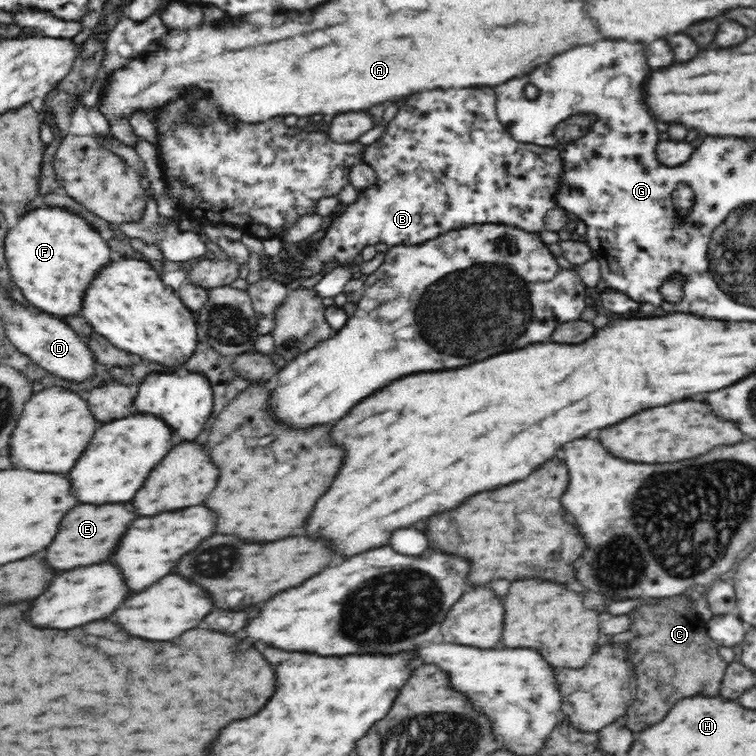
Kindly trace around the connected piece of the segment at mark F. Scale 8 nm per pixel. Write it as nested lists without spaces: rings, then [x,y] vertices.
[[[36,208],[6,234],[5,257],[12,280],[26,300],[46,314],[64,318],[82,310],[84,292],[110,262],[110,246],[80,216],[62,208]]]

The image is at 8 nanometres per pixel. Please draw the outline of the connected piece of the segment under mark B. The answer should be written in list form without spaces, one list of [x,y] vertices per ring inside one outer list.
[[[450,88],[450,90],[430,90],[430,92],[418,92],[414,96],[410,96],[399,109],[395,117],[386,123],[386,128],[381,137],[375,140],[374,143],[366,147],[365,157],[363,162],[370,165],[377,176],[375,185],[365,190],[358,191],[357,199],[354,203],[344,205],[342,212],[332,221],[331,225],[325,230],[325,235],[317,242],[312,242],[303,251],[292,249],[290,257],[293,259],[291,266],[295,269],[290,276],[290,284],[288,287],[299,287],[301,281],[314,278],[316,275],[323,274],[323,267],[331,259],[335,259],[338,265],[352,266],[356,262],[356,255],[361,254],[362,250],[367,245],[376,245],[377,243],[385,243],[389,247],[396,244],[420,244],[426,242],[438,234],[456,230],[458,228],[466,228],[470,224],[484,224],[492,222],[494,224],[508,224],[522,230],[539,233],[542,230],[544,216],[549,210],[554,209],[557,203],[554,201],[554,194],[556,194],[556,182],[562,174],[562,161],[560,155],[555,148],[544,148],[528,144],[525,142],[518,142],[514,140],[505,126],[501,123],[496,112],[496,96],[492,88]]]

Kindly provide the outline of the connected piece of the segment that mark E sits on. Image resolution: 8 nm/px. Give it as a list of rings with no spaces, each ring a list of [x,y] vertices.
[[[78,504],[78,508],[70,510],[60,526],[54,542],[44,550],[46,562],[54,570],[70,570],[76,566],[90,566],[106,562],[110,552],[116,548],[118,540],[124,536],[126,526],[136,518],[134,506],[126,504],[106,504],[106,506],[88,506]]]

